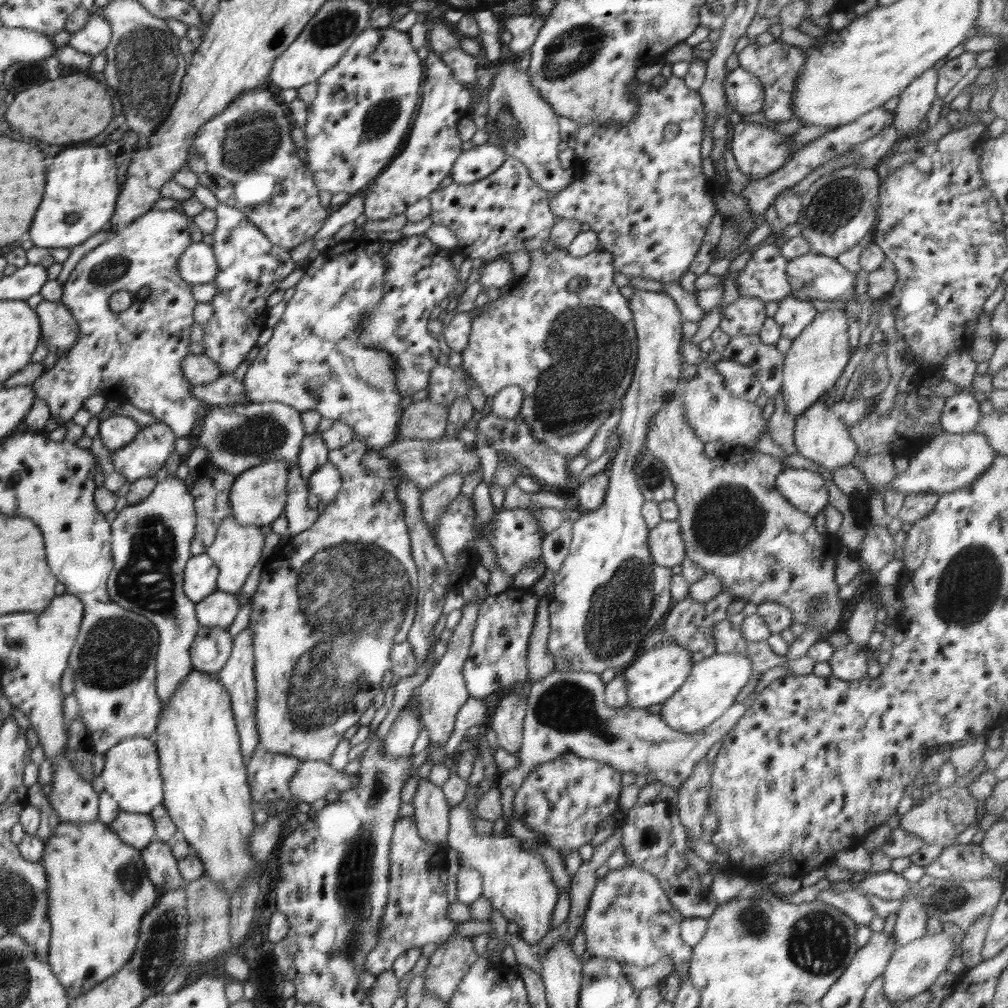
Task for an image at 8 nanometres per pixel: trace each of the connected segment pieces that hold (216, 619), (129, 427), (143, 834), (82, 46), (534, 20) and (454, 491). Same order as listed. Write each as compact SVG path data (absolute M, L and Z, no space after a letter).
M215 591L196 603L196 618L200 627L230 628L242 605L237 594Z
M114 415L100 421L99 435L104 446L112 454L126 446L140 430L139 424L130 416Z
M121 810L108 826L114 829L122 840L140 850L156 840L155 821L149 813L131 813Z
M99 14L90 15L88 20L84 28L70 33L67 46L94 57L100 52L107 51L108 44L111 43L112 25L111 21Z
M540 15L505 16L504 30L510 32L512 41L508 44L513 59L520 60L524 51L530 49L535 42L539 31L545 24L545 19Z
M448 474L444 479L423 490L421 497L422 519L429 527L431 536L435 538L435 528L438 518L448 507L452 500L461 494L461 487L465 476L460 474Z

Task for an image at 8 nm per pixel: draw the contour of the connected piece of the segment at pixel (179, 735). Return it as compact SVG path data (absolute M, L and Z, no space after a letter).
M193 669L192 672L182 680L182 684L176 688L176 692L174 692L174 696L168 700L168 704L166 704L166 706L161 706L156 732L158 732L156 748L158 752L159 769L163 778L163 804L166 807L167 813L170 815L176 828L184 834L183 840L186 840L189 846L196 850L198 858L204 862L203 874L208 874L208 876L212 878L212 882L216 882L216 884L218 884L218 888L222 888L222 890L230 896L232 895L232 892L238 888L238 884L240 884L240 882L244 882L244 880L248 878L248 874L250 874L250 872L261 870L261 864L258 863L256 859L252 859L252 855L250 855L250 836L252 836L252 832L254 832L257 824L254 823L254 810L252 809L253 800L247 781L246 758L241 753L237 724L232 712L231 698L228 690L224 688L224 684L222 684L222 682L219 682L216 675Z

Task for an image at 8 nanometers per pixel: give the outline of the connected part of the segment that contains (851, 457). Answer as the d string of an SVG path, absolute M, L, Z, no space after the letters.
M816 400L802 416L795 419L794 444L804 458L829 471L839 470L857 460L857 446L854 439L850 438L846 424L835 415L832 408L824 404L824 400Z

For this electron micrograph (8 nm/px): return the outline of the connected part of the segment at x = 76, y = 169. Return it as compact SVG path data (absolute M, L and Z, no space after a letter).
M78 146L60 152L52 162L52 172L48 172L48 196L44 196L44 204L40 204L40 212L36 212L36 224L32 224L30 240L41 247L66 247L72 249L90 236L98 234L106 224L114 218L114 208L118 206L118 178L114 160L108 156L106 148L100 146Z

